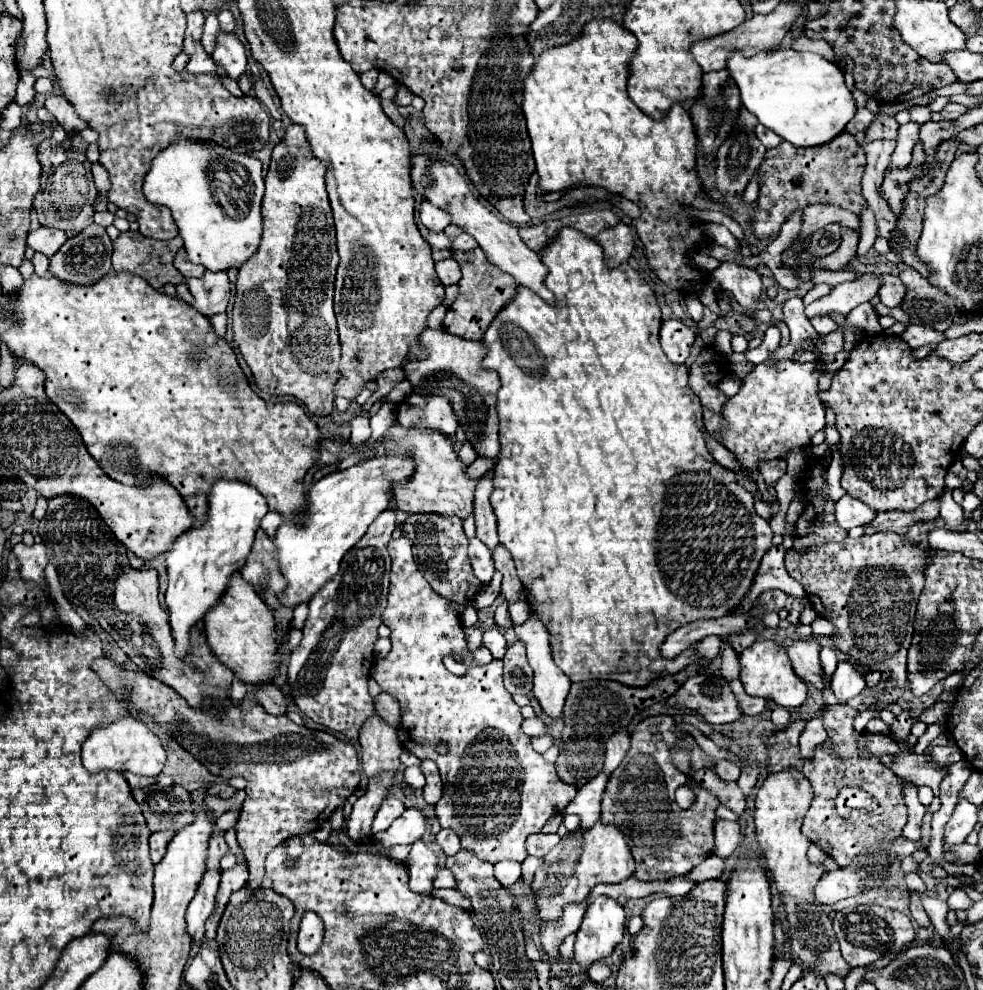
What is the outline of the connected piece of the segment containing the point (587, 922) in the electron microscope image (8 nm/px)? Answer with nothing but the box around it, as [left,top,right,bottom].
[575,896,625,966]

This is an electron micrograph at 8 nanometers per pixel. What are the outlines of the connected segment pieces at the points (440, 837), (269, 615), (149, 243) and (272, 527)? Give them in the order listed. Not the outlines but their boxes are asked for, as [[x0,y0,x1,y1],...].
[[435,830,461,856],[203,572,277,684],[113,232,183,288],[261,512,283,536]]

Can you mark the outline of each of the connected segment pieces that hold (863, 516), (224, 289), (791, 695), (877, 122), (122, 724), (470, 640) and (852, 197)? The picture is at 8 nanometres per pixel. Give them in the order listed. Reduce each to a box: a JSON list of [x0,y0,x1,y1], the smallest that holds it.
[[837,494,877,530],[187,270,231,318],[739,640,807,708],[865,110,899,142],[81,714,167,776],[465,626,483,652],[749,130,867,240]]

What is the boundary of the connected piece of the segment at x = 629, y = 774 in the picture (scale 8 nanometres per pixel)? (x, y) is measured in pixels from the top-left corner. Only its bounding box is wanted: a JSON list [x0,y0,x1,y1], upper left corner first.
[601,714,717,880]

